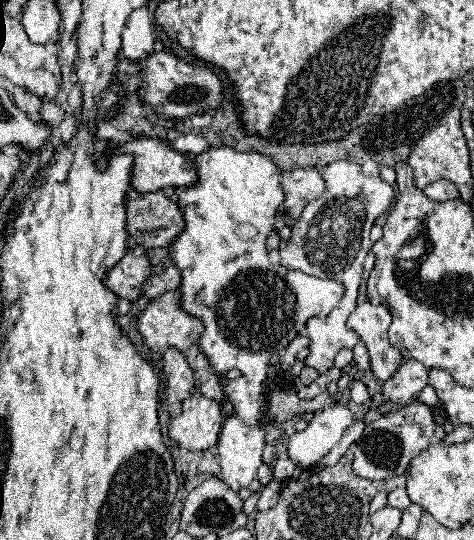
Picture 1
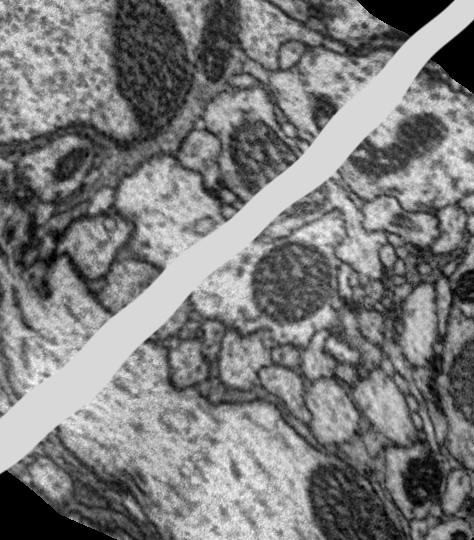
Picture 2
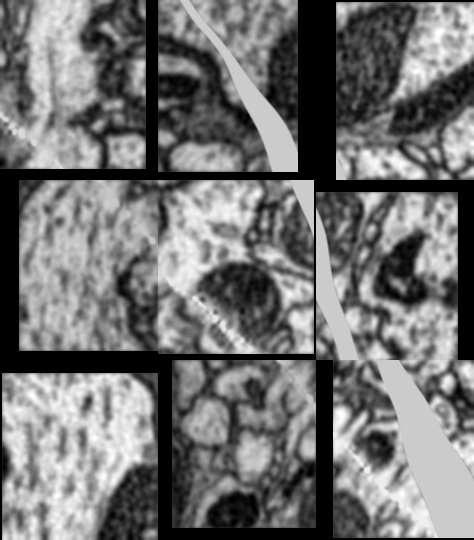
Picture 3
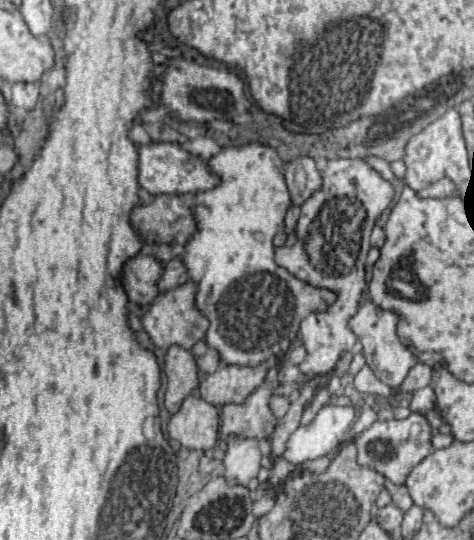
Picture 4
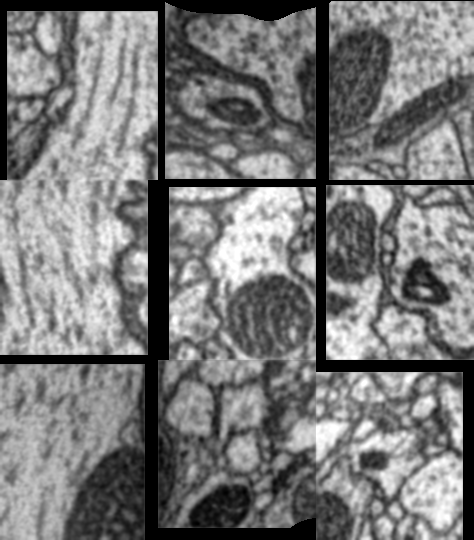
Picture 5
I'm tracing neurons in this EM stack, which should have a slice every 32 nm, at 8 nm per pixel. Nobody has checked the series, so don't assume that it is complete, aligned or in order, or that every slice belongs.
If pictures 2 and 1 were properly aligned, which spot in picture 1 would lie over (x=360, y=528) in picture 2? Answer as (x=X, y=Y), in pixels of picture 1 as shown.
(x=138, y=508)

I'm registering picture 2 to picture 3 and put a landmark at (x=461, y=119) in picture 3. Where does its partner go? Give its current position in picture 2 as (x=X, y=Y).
(x=243, y=22)

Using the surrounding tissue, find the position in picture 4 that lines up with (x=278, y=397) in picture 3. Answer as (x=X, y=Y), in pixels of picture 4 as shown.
(x=264, y=401)

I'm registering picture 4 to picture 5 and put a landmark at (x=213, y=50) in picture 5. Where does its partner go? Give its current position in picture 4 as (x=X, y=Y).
(x=198, y=38)

